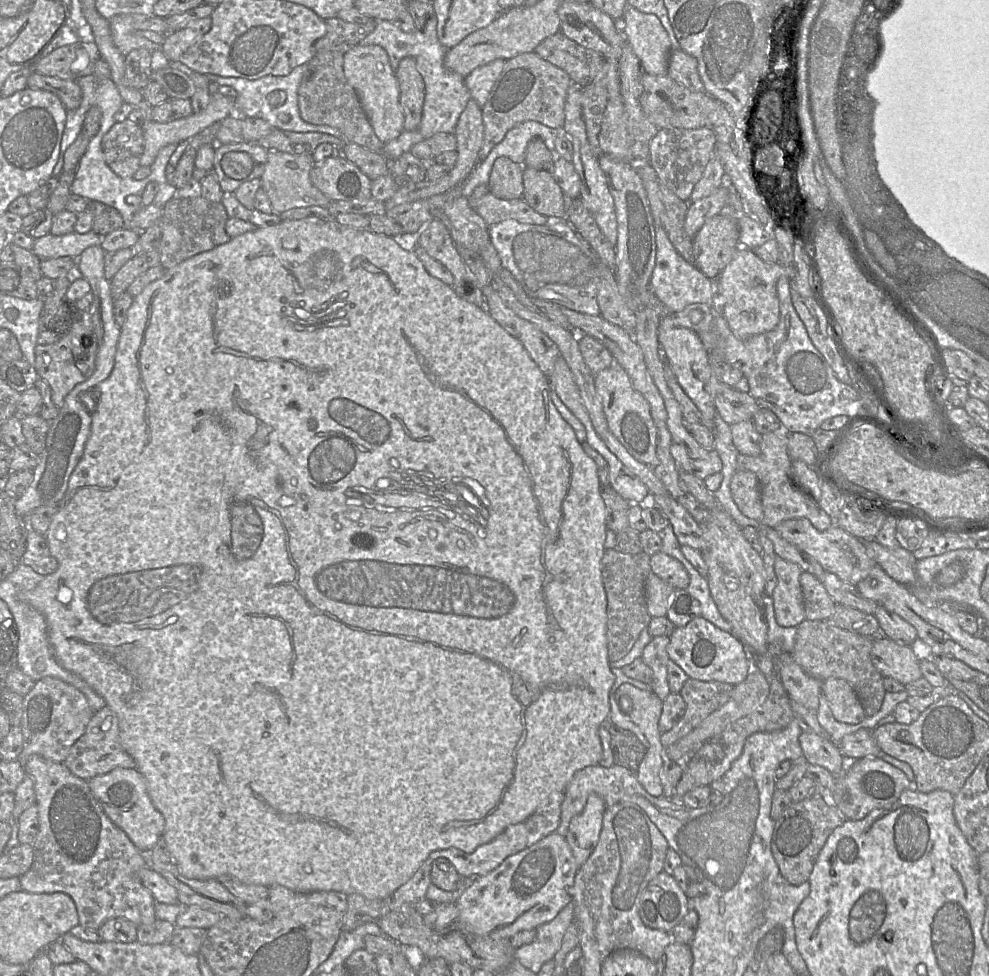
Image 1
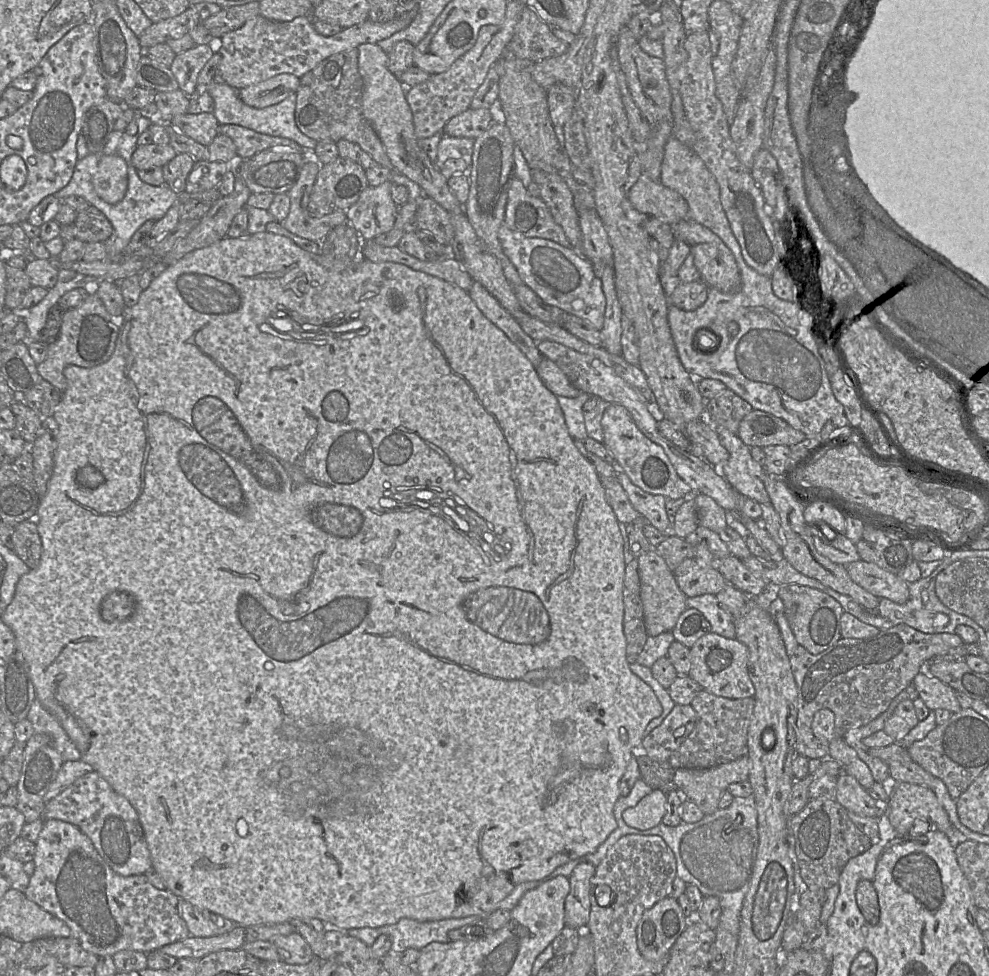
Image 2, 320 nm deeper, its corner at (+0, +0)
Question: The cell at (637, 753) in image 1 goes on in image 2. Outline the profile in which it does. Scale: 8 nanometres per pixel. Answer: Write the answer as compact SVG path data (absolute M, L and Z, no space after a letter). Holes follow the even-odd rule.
M642 753L636 757L640 779L652 789L658 789L668 794L677 790L674 782L675 769L668 762L651 759Z

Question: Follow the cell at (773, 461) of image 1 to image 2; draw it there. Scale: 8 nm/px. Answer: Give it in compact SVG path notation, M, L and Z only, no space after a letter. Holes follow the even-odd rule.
M808 524L808 533L817 551L834 563L847 565L861 559L856 544L842 533L838 533L834 539L830 540L817 525L810 524Z

